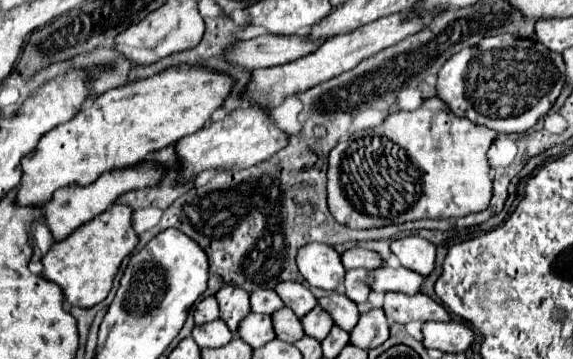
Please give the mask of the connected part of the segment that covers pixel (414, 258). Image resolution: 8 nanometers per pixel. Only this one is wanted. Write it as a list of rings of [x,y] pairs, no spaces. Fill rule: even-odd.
[[[410,235],[404,239],[392,241],[390,249],[406,269],[412,269],[424,277],[432,273],[434,259],[436,259],[436,247],[428,239]]]

